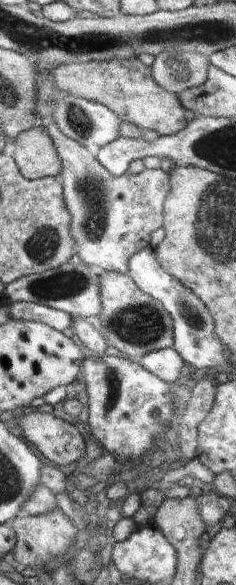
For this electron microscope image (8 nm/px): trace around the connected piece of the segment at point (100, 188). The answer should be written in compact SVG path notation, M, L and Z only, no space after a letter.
M41 73L41 106L37 106L37 110L41 110L41 118L45 122L45 130L51 136L57 154L61 161L61 178L65 180L65 194L69 194L69 210L73 212L71 222L71 233L76 239L78 246L77 254L85 265L93 266L103 271L117 271L121 274L127 274L129 259L138 250L144 249L149 245L151 234L153 231L161 228L161 222L164 219L164 202L168 195L171 179L162 169L144 169L139 174L132 174L125 171L122 175L113 176L105 167L89 153L87 147L80 142L75 142L69 138L63 131L59 130L53 122L53 106L57 104L61 96L61 92L57 90L51 74Z

